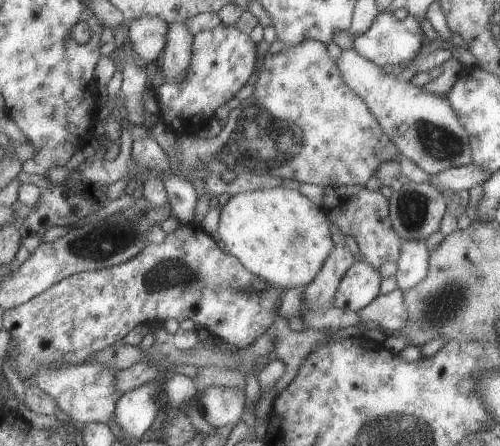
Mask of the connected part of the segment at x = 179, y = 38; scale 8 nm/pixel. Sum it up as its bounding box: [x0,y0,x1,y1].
[160,21,193,82]

